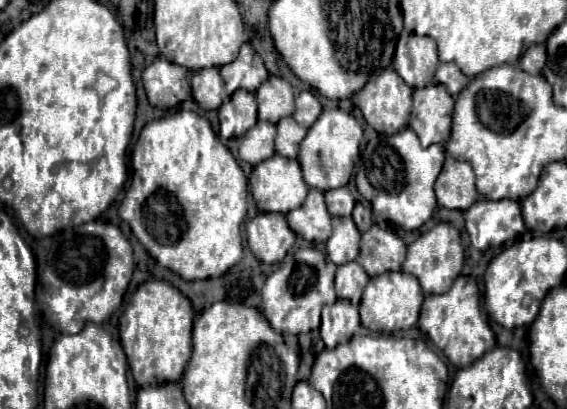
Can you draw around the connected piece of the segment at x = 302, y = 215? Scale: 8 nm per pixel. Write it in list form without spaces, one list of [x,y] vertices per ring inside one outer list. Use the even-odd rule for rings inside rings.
[[[311,188],[309,194],[307,194],[307,198],[305,198],[305,202],[299,208],[295,208],[295,210],[291,210],[287,214],[287,222],[289,222],[291,230],[295,234],[303,236],[305,240],[309,240],[309,242],[325,242],[329,238],[329,234],[331,234],[331,214],[327,212],[323,192]]]

